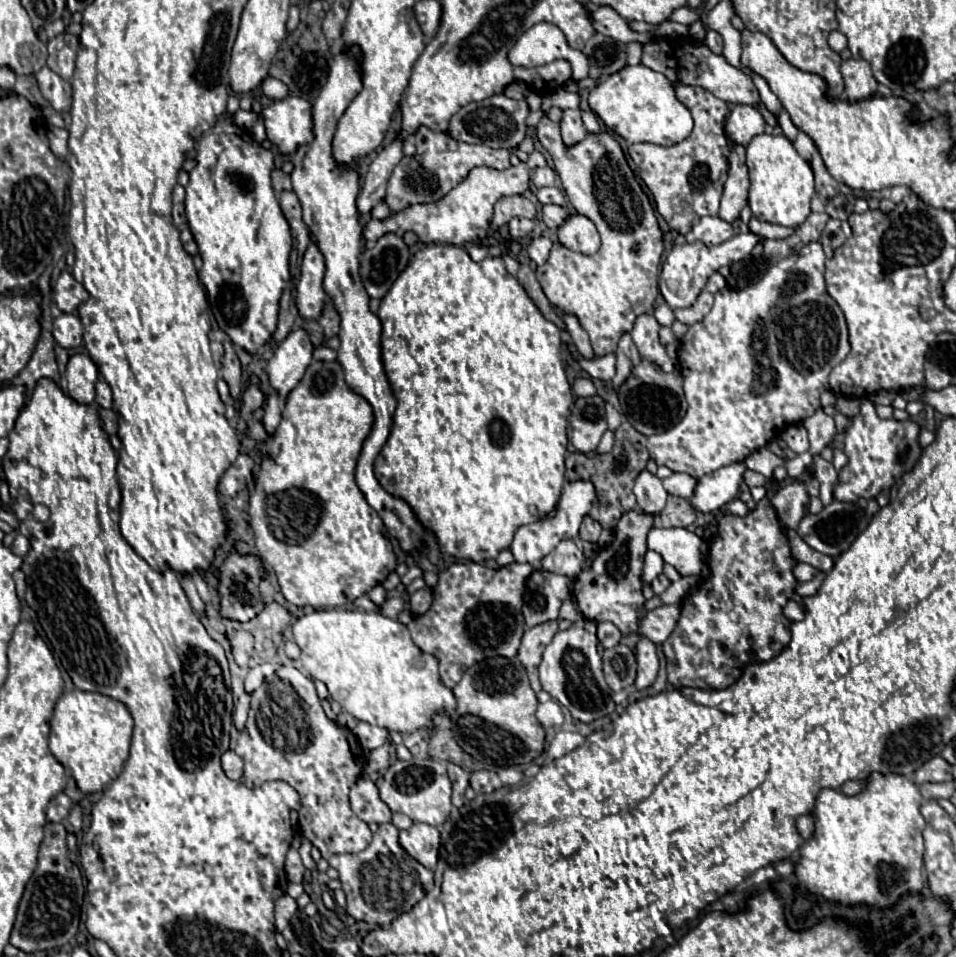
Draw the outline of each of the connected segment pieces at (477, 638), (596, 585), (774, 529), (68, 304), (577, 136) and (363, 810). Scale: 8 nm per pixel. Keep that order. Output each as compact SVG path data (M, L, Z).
M464 562L464 564L452 564L448 570L440 574L438 586L434 588L434 602L426 614L414 616L408 624L408 630L412 634L412 640L418 644L418 648L426 654L434 654L440 662L440 678L448 688L454 688L456 682L462 678L462 674L474 664L490 656L516 656L516 650L520 646L522 634L526 630L522 620L522 592L524 592L524 580L530 576L534 566L530 564L518 564L512 562L504 568L492 570L486 566L480 566L476 562Z
M628 510L614 528L616 538L612 540L612 544L598 552L588 572L578 574L572 595L584 618L596 622L608 620L616 624L624 634L632 634L638 630L638 612L644 604L642 584L640 584L640 574L646 554L644 544L646 544L646 534L654 528L654 520L656 520L654 514Z
M768 490L768 496L746 518L734 518L726 514L718 522L718 534L712 538L708 552L712 576L702 580L696 590L682 600L682 614L676 630L662 644L664 656L668 660L668 682L672 686L694 686L704 690L726 688L738 680L746 662L766 662L780 654L790 642L790 620L786 620L780 610L796 588L796 578L792 576L796 560L786 544L784 528L780 526L774 510L768 506L770 494L772 492Z
M62 272L54 286L54 302L62 312L74 312L88 298L86 288L74 280L70 272Z
M564 110L564 116L560 120L560 130L562 130L564 144L568 144L568 146L580 142L588 134L580 120L580 110Z
M362 774L358 782L350 788L350 808L366 824L390 822L392 816L390 808L380 800L378 788L368 778L368 774Z

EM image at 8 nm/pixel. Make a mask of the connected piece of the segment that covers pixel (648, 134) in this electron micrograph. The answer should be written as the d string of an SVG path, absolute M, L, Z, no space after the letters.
M642 64L638 66L626 66L620 72L608 76L604 82L600 82L588 96L588 104L592 108L592 112L596 112L604 124L610 130L616 130L628 144L636 144L636 142L650 142L656 146L674 146L682 140L686 140L690 136L690 130L694 128L694 120L690 118L690 110L686 110L686 106L682 106L682 102L678 102L676 92L674 92L674 84L660 72L654 72Z

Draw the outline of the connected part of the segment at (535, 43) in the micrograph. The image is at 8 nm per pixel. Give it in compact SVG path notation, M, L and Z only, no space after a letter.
M540 22L520 36L508 58L516 66L542 66L554 60L566 60L572 66L572 78L588 76L588 58L568 46L562 30L554 24Z

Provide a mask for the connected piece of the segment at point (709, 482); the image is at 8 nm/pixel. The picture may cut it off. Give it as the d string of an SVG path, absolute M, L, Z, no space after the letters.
M734 462L734 466L724 466L722 470L700 478L692 498L694 508L700 512L714 512L738 498L746 470L744 462Z

